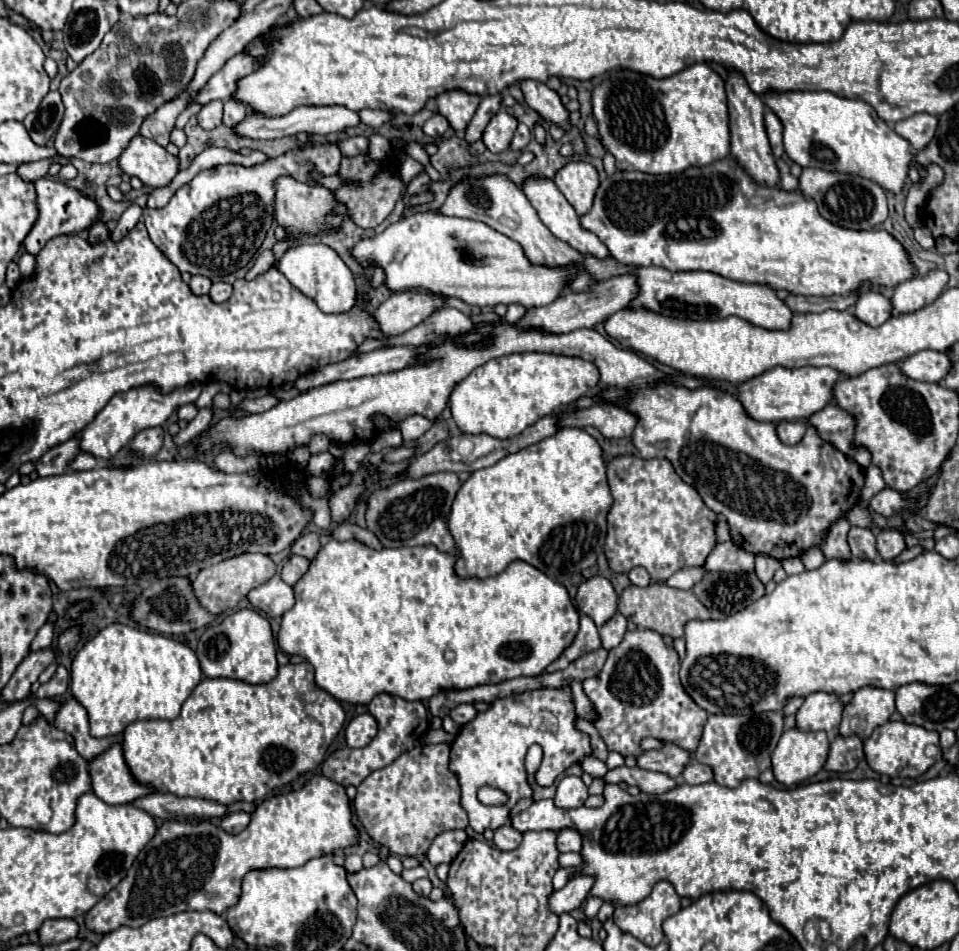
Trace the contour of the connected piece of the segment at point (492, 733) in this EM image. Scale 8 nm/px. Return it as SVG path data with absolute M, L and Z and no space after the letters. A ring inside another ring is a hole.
M570 687L564 689L540 689L512 695L490 703L490 709L478 713L474 721L462 727L452 743L450 769L458 775L462 787L462 807L468 813L470 827L476 833L484 829L498 829L508 821L508 811L520 801L532 797L532 787L528 783L528 773L524 767L526 751L532 743L544 749L542 765L536 771L536 783L540 787L554 785L554 781L574 763L580 763L590 755L590 739L586 733L574 727L574 703L570 697ZM482 785L490 785L508 795L504 805L484 805L476 799L476 791Z

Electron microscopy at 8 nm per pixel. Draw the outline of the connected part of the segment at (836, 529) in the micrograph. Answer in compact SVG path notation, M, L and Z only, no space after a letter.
M842 518L832 527L824 545L826 559L850 559L850 547L848 547L847 535L850 530L850 523Z

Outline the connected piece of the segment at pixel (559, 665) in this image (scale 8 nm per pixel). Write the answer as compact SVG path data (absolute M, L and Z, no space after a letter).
M582 615L580 617L580 629L578 629L574 641L562 651L562 657L558 657L558 661L554 661L554 663L548 665L546 671L552 673L552 671L558 671L558 669L566 669L574 659L578 659L584 653L600 649L600 645L602 643L600 643L598 627L594 625L594 621L590 621L590 617Z

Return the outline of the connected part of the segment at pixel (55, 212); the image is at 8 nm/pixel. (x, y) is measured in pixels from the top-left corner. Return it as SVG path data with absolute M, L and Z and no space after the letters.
M44 177L44 179L38 179L36 181L36 193L38 193L38 221L36 225L32 227L32 231L28 233L26 241L24 241L24 249L32 255L36 255L44 245L46 241L50 241L52 237L56 235L70 235L70 233L78 233L78 231L84 231L88 229L98 217L100 217L100 209L98 205L88 199L80 189L74 189L54 177Z

